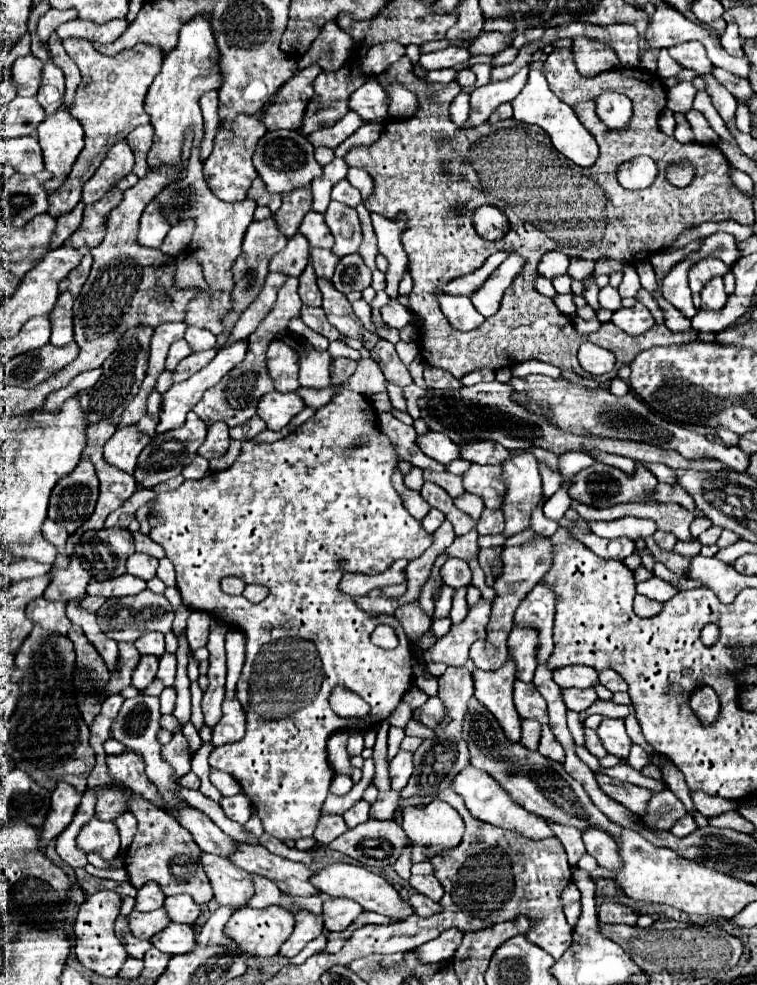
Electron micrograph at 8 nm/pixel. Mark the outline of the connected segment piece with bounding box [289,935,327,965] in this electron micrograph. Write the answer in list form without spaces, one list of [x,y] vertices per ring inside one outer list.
[[[319,935],[319,937],[317,937],[315,941],[311,941],[299,955],[295,955],[293,959],[289,959],[289,963],[291,963],[291,965],[301,965],[301,963],[305,963],[311,955],[315,955],[317,951],[323,951],[323,949],[325,949],[325,943],[327,943],[327,941],[325,941],[325,935]]]

